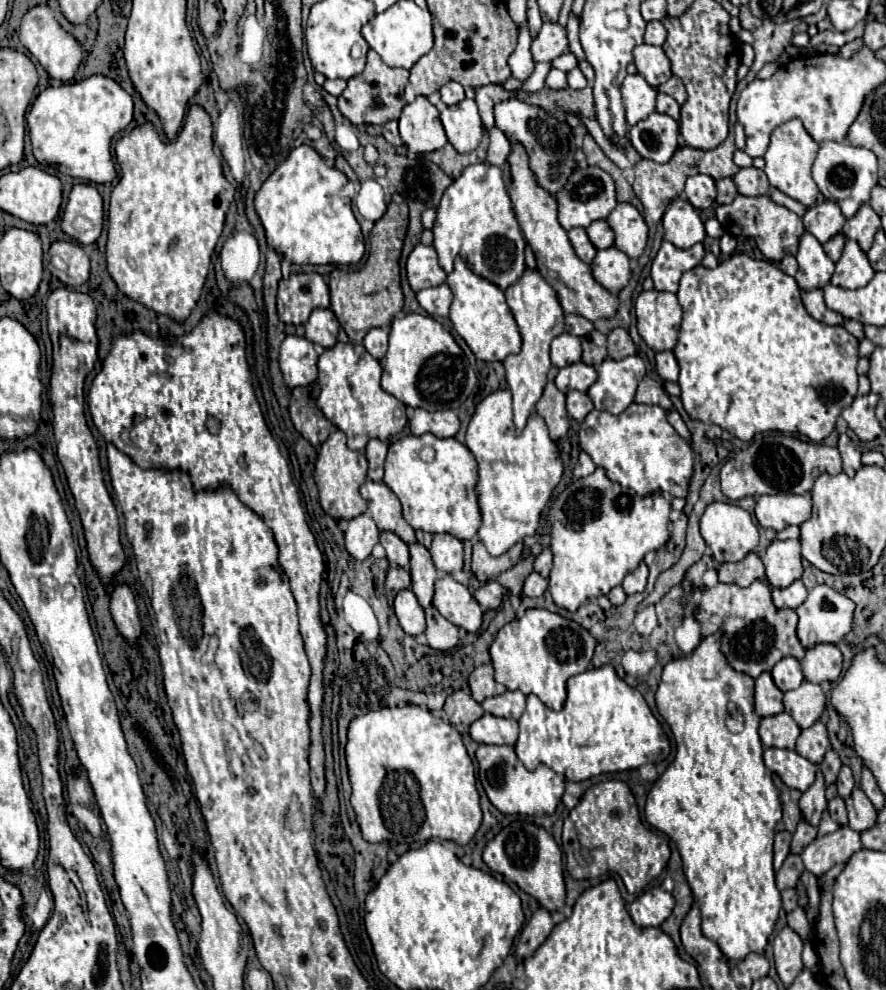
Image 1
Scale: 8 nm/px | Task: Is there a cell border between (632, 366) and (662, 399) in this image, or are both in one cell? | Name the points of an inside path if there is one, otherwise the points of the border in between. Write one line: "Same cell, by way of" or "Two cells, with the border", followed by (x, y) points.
Two cells, with the border (635, 403), (637, 387), (639, 386), (639, 383), (649, 373)

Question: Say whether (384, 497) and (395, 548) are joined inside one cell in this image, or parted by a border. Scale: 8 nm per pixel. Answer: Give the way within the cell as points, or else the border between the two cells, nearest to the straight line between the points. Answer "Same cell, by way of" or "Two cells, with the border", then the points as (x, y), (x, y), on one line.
Two cells, with the border (381, 532), (393, 532), (394, 534), (396, 534), (396, 536), (399, 536), (406, 544), (409, 545)

